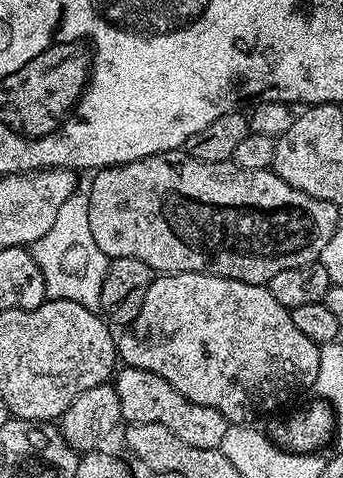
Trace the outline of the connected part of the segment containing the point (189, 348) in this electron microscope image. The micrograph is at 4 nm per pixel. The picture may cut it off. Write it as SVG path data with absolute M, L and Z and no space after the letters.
M176 271L155 277L144 296L144 305L140 305L140 313L121 332L116 346L118 359L125 366L164 377L176 393L196 401L196 405L208 405L208 409L224 413L231 425L249 424L257 415L284 406L301 391L309 392L316 373L320 373L319 344L308 341L296 329L290 310L272 297L269 286L204 273Z

